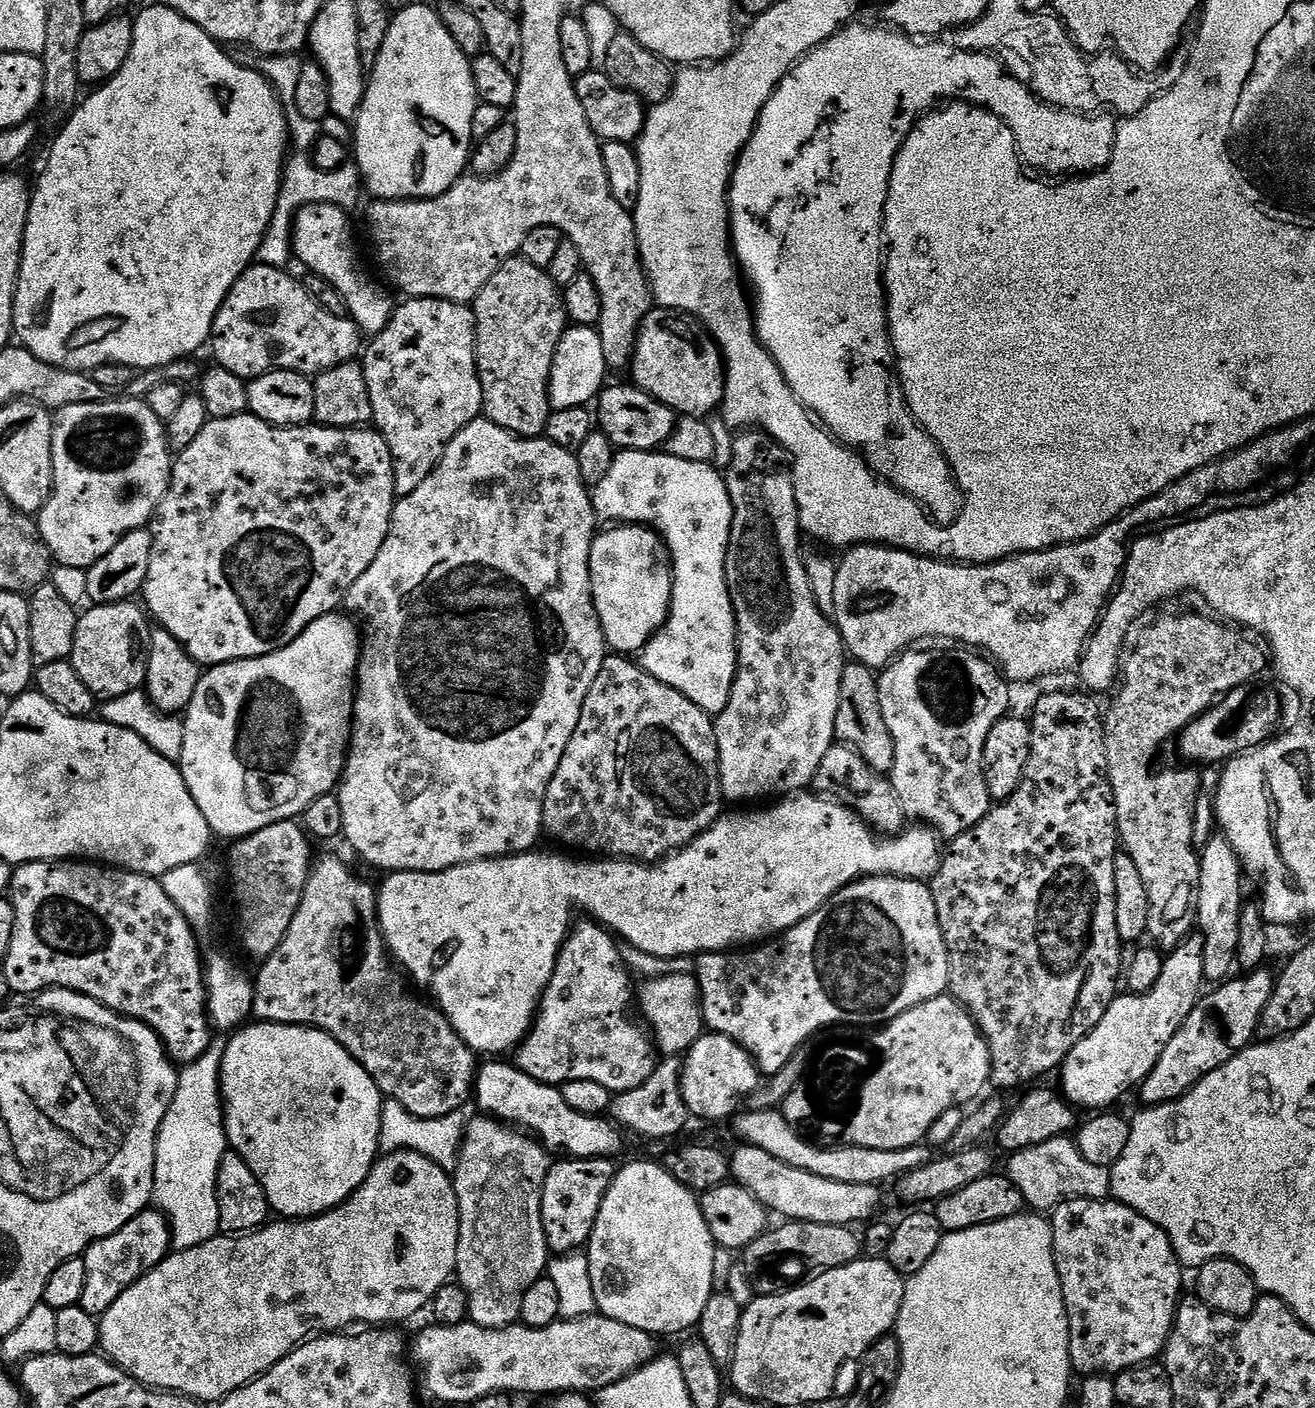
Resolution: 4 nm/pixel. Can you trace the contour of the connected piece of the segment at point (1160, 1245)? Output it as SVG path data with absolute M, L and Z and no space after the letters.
M1115 1198L1107 1200L1067 1200L1052 1209L1050 1223L1052 1225L1052 1245L1054 1246L1056 1269L1060 1275L1062 1298L1068 1311L1070 1358L1072 1359L1073 1369L1081 1377L1085 1377L1097 1374L1119 1374L1139 1364L1153 1363L1163 1353L1164 1347L1168 1345L1168 1339L1174 1327L1176 1308L1180 1305L1182 1299L1180 1287L1183 1286L1184 1275L1186 1275L1185 1269L1182 1267L1178 1257L1176 1257L1176 1251L1170 1242L1170 1238L1154 1222L1150 1222L1150 1218L1138 1214L1133 1208L1121 1204Z

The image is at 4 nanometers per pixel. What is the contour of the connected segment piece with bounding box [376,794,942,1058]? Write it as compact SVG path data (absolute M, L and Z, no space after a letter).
M796 794L791 798L781 799L773 808L764 808L761 812L744 812L748 810L732 810L729 814L721 815L719 820L713 822L697 840L691 840L679 852L672 853L662 860L655 862L637 862L623 858L576 858L571 860L568 856L559 856L556 852L540 852L529 850L518 852L510 856L497 856L491 860L475 860L473 864L459 864L441 872L393 872L385 875L384 885L379 885L376 898L376 915L380 922L380 933L384 935L384 942L389 953L397 965L413 981L417 980L424 988L432 991L431 999L435 1001L445 1018L454 1026L454 1030L470 1046L472 1051L483 1054L488 1058L500 1058L503 1052L511 1053L519 1048L523 1040L532 1030L537 1012L540 1010L540 1000L544 996L546 986L554 974L554 966L558 962L560 947L568 938L568 933L574 923L572 911L577 908L580 914L587 914L597 924L615 934L627 947L637 948L646 954L654 954L658 958L678 958L691 956L693 958L702 952L722 952L733 946L748 946L753 942L764 942L775 938L781 932L790 930L802 922L802 918L810 918L814 910L821 908L838 890L847 884L865 876L904 876L907 880L931 881L940 868L942 859L942 844L937 833L927 826L908 826L898 836L891 838L878 838L877 833L862 817L857 816L852 809L847 808L831 798L819 794Z

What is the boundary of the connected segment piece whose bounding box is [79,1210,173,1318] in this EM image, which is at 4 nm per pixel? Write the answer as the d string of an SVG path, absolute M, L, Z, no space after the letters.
M145 1210L139 1212L122 1230L110 1234L106 1238L96 1240L82 1253L86 1266L86 1290L82 1290L79 1305L86 1314L101 1317L114 1302L134 1282L138 1282L154 1266L158 1266L173 1251L172 1228L168 1218L159 1210Z

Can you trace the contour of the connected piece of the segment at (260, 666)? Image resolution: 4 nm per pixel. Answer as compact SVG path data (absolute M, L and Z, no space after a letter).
M329 614L318 618L301 636L294 638L294 642L290 642L282 650L261 656L259 660L235 660L229 664L213 664L201 675L198 690L194 690L194 698L182 716L184 741L178 767L194 802L198 802L198 810L202 810L202 818L206 818L213 837L220 839L221 836L222 839L228 840L227 842L235 842L271 824L299 817L306 810L306 806L314 802L314 798L332 792L339 785L340 777L344 774L348 746L352 742L352 711L356 705L362 647L362 636L357 625L347 615L340 615Z

